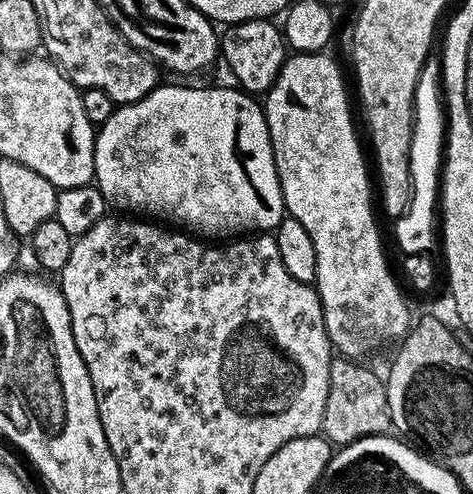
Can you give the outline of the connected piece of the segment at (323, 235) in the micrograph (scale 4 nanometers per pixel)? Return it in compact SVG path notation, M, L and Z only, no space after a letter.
M296 52L288 56L273 87L265 94L265 116L286 212L309 231L309 239L313 239L313 247L317 250L317 275L313 288L323 304L325 331L332 346L342 356L363 359L366 353L406 337L413 316L387 266L387 257L379 242L379 229L375 226L375 213L367 206L367 169L363 166L359 137L351 126L347 89L342 85L343 73L338 63L327 56L326 52Z

